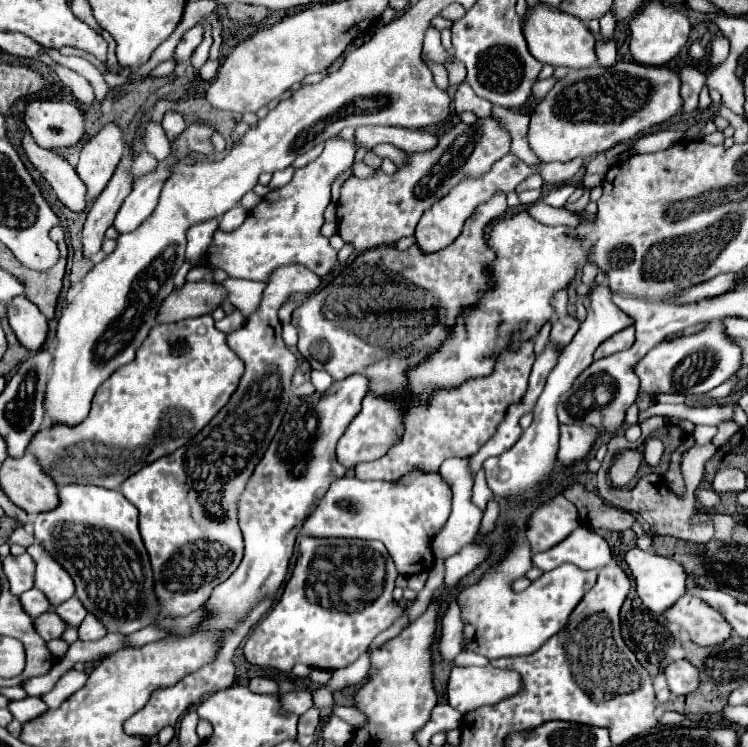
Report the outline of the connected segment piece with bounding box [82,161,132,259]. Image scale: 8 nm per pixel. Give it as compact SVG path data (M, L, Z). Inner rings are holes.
M122 161L112 177L112 181L108 183L108 187L104 189L104 193L94 201L94 205L88 211L88 217L84 221L84 229L82 229L82 251L84 257L90 259L94 253L100 251L102 241L104 241L104 231L112 225L124 197L128 195L128 189L132 185L132 177L126 169L128 161Z

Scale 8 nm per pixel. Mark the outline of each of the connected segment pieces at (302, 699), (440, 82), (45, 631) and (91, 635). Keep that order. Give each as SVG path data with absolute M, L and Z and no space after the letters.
M306 689L284 693L284 695L280 695L280 705L282 705L282 709L286 713L302 715L302 713L306 713L312 707L312 695Z
M428 61L426 64L434 75L434 82L437 86L442 90L446 90L449 87L449 78L445 67L437 63L432 63L432 61Z
M46 611L40 617L36 617L34 619L34 627L36 627L36 631L40 633L40 637L44 641L58 639L64 633L64 629L66 629L66 625L60 621L60 617L56 617L54 611Z
M88 613L86 619L82 621L82 625L78 627L78 635L80 635L80 641L96 641L96 639L102 639L106 635L106 627L102 625L102 621L96 619L96 615Z

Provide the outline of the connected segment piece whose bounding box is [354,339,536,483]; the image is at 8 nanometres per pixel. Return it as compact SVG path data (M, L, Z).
M528 339L516 345L516 349L506 347L498 355L494 371L488 377L466 379L462 385L452 389L436 389L430 395L430 401L408 399L404 403L406 405L404 437L378 461L358 463L354 475L362 481L382 479L396 483L416 469L422 473L434 473L438 471L444 459L476 455L478 449L496 433L496 429L500 427L508 413L508 407L524 399L534 359L536 359L534 339Z

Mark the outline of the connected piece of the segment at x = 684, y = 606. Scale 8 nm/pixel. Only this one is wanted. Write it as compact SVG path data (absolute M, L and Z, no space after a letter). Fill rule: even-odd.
M690 595L680 597L662 615L684 627L690 633L690 639L698 645L718 645L726 641L732 631L732 627L716 609Z

